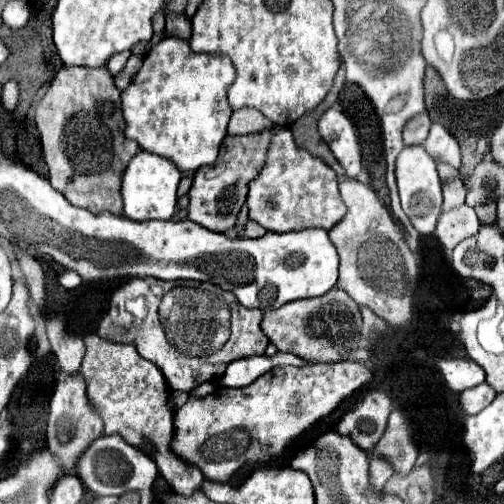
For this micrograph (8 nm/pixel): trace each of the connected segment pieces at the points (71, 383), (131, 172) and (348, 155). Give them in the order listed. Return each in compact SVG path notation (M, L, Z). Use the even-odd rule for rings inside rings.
M58 372L54 396L50 400L50 414L48 414L48 426L46 426L46 446L68 466L72 468L78 460L78 456L90 446L94 438L102 434L102 418L100 414L90 406L90 400L86 396L86 380L82 380L82 374L62 374Z
M140 150L124 170L122 176L122 200L124 216L130 220L170 220L176 208L176 190L182 174L178 168L162 156Z
M330 108L318 120L318 132L346 170L346 176L356 178L362 168L362 156L352 122L340 110Z

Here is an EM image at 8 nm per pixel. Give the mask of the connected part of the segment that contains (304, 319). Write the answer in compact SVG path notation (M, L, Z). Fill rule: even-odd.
M334 288L322 298L288 302L278 310L264 312L262 318L262 332L278 348L278 352L290 352L306 362L322 364L348 360L350 352L358 348L360 328L362 316L358 304L342 288Z

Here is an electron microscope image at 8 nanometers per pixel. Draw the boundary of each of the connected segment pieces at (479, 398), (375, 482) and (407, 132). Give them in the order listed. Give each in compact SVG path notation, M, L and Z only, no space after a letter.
M482 382L460 394L460 410L462 410L462 414L478 414L494 400L494 396L496 396L494 390L490 386L486 386L486 382Z
M380 458L370 460L370 486L374 486L374 490L382 492L390 476L392 476L392 466L386 460Z
M426 112L418 114L416 118L408 120L406 126L404 126L404 144L406 146L416 146L416 144L422 144L428 136L428 130L430 130L430 118Z

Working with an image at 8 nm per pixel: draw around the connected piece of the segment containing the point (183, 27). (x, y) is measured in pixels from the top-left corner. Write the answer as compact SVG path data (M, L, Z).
M166 12L166 30L168 34L184 38L184 40L188 40L192 34L188 18L184 14L174 14L174 12Z

